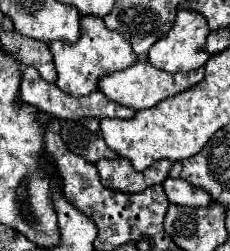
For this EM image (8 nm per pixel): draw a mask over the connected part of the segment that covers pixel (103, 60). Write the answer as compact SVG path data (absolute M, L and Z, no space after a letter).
M82 16L80 18L80 38L76 44L66 42L52 42L50 52L54 56L54 66L58 72L56 86L70 96L86 96L98 88L102 76L108 76L118 70L126 70L136 64L136 54L126 38L108 30L104 20L98 16Z

